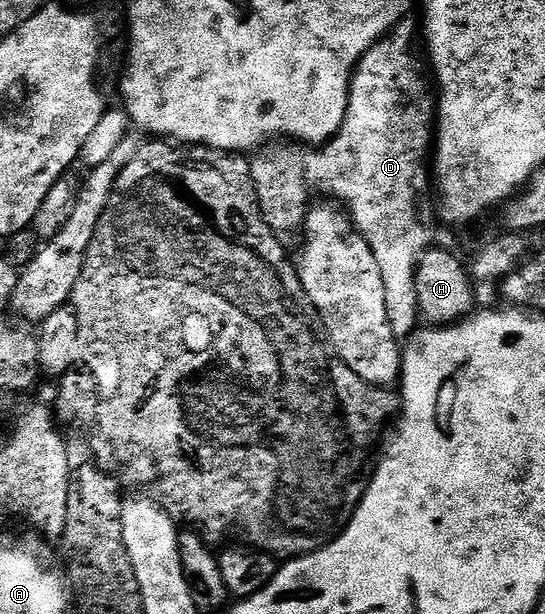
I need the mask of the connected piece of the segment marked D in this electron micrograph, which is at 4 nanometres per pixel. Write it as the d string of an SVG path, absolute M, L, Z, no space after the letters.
M406 17L389 32L385 38L370 49L369 52L357 62L357 69L353 72L353 77L349 81L349 104L347 105L347 113L343 119L343 125L337 130L333 138L328 143L320 144L316 148L314 155L310 154L305 160L305 176L308 177L310 184L314 188L317 187L322 191L322 196L332 197L338 204L343 205L347 212L348 219L354 231L358 235L362 235L367 241L367 245L371 245L371 249L375 253L375 257L379 261L379 269L385 278L385 292L387 293L387 321L391 325L391 329L398 337L409 337L418 330L419 312L417 309L417 294L415 293L415 273L419 261L430 250L429 243L429 227L425 224L425 219L421 216L421 190L425 187L425 179L427 183L427 160L431 155L431 144L435 139L435 91L431 86L431 79L428 74L421 75L421 67L417 64L417 51L413 48L413 42L418 42L419 27L412 23L412 18Z

